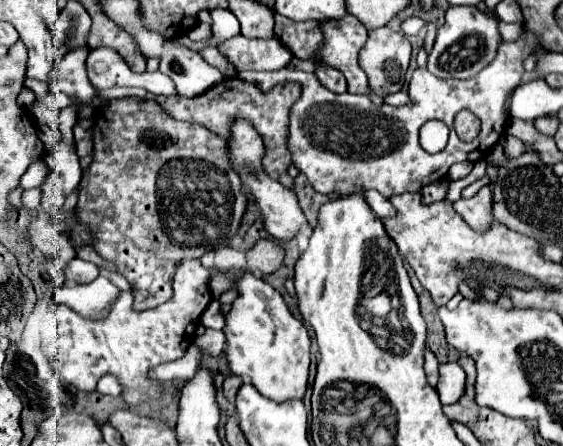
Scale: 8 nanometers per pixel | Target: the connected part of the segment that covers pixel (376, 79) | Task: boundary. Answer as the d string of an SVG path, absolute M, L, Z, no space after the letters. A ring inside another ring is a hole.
M379 27L379 29L369 31L369 39L359 53L359 67L365 71L371 91L379 97L387 97L387 95L403 89L405 73L409 67L409 57L411 57L409 39L405 35L393 31L391 27Z

